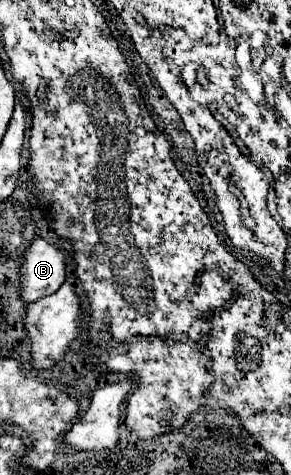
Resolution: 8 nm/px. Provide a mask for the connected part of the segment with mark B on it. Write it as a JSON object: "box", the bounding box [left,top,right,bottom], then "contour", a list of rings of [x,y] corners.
{"box":[19,237,65,305],"contour":[[[37,237],[23,253],[19,295],[29,305],[55,293],[65,281],[65,257],[45,239]]]}

